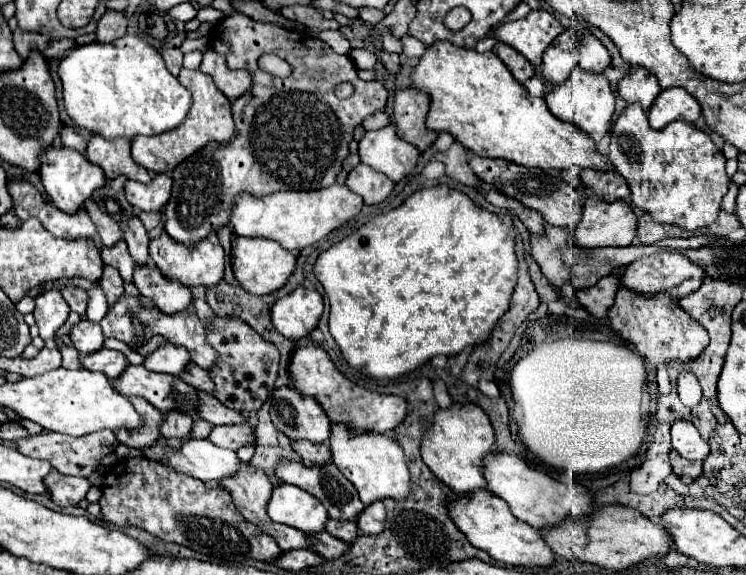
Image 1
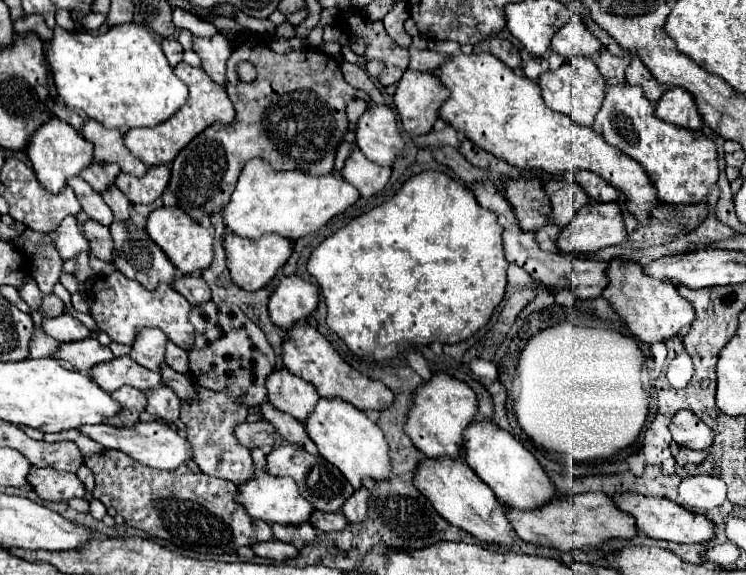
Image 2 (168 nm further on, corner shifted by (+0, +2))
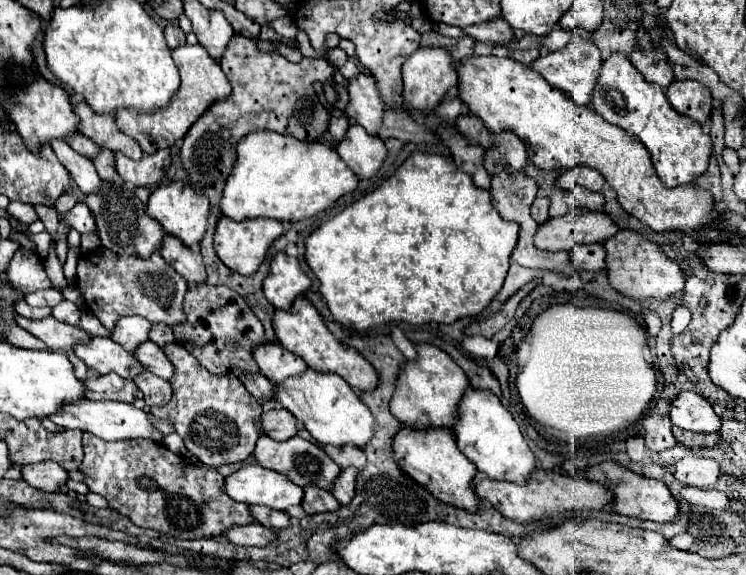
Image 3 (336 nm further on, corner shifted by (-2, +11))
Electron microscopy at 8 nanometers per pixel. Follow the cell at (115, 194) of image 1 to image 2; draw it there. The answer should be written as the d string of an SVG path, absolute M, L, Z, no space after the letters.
M93 163L93 167L85 169L85 173L81 173L81 177L97 191L97 193L105 193L107 187L115 185L117 175L121 173L121 169L117 165L99 165Z

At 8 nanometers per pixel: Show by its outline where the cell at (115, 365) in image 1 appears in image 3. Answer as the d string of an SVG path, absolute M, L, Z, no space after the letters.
M17 316L15 320L23 330L27 330L29 334L43 340L51 350L69 350L69 348L73 348L75 342L89 338L89 334L83 332L79 326L63 324L63 322L55 320L53 316L47 316L43 320L31 320L31 318Z

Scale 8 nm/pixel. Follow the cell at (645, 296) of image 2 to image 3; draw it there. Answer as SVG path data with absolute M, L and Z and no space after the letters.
M619 230L611 238L607 238L603 244L607 250L605 262L607 262L609 282L623 296L629 296L629 298L641 300L641 302L647 298L665 300L671 296L675 296L675 298L683 296L685 278L683 278L679 264L675 260L667 258L655 242L647 240L645 236L641 236L635 230Z

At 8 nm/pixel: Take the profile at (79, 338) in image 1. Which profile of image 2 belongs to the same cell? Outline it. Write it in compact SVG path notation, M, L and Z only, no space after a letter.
M63 313L61 317L53 317L49 321L43 321L43 329L49 337L61 341L61 343L69 343L69 341L81 341L91 337L91 329L85 327L77 317Z

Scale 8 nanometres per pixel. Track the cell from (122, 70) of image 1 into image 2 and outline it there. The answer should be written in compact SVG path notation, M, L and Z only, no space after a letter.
M129 23L111 27L103 35L91 35L85 31L71 33L63 27L53 29L53 39L47 45L47 61L53 71L53 81L59 97L65 101L65 105L83 117L99 121L107 129L121 129L127 125L127 129L133 127L155 127L169 117L173 117L185 103L187 103L187 87L177 79L173 69L167 65L167 59L163 55L161 45L155 41L153 33L149 33L145 27Z

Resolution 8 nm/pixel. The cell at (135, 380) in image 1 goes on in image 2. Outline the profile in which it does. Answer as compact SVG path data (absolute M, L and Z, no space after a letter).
M115 357L115 361L109 361L105 365L99 365L99 369L91 369L89 375L105 389L107 393L113 393L125 385L135 387L139 391L151 391L155 387L163 385L161 373L153 373L139 363L135 363L129 357Z

